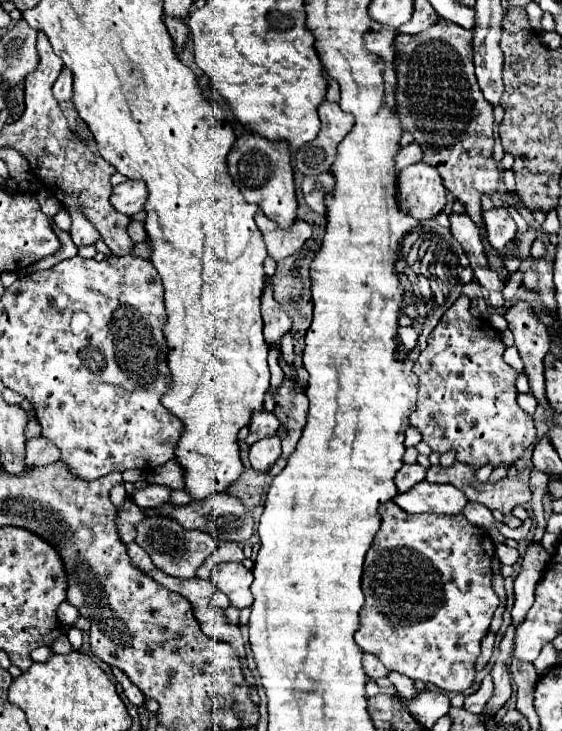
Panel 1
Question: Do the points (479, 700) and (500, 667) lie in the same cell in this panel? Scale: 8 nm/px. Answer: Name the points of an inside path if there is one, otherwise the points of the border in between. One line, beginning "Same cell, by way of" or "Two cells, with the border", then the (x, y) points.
Two cells, with the border (484, 713), (485, 708), (487, 707), (487, 702), (489, 702), (489, 700), (492, 698), (494, 692), (494, 682), (491, 673)

